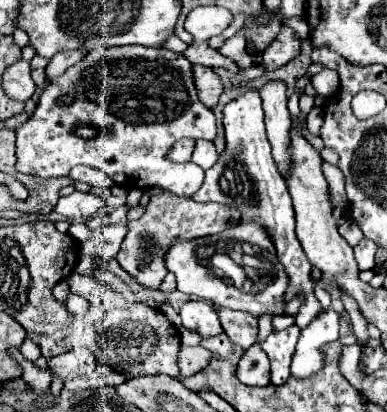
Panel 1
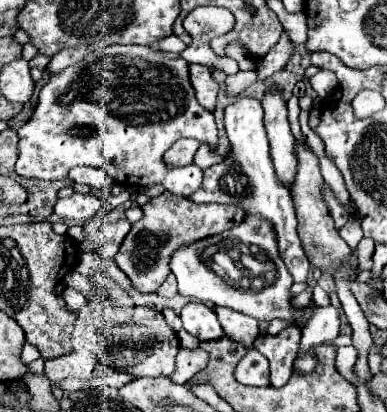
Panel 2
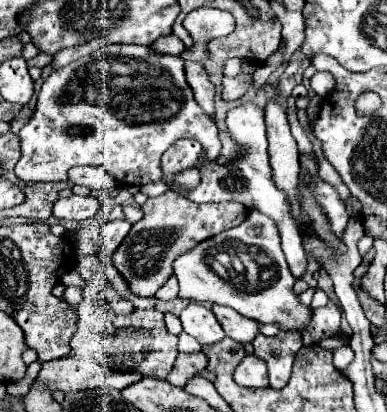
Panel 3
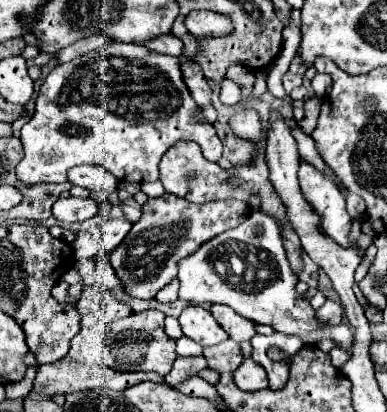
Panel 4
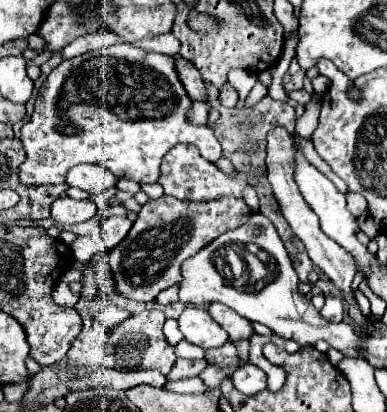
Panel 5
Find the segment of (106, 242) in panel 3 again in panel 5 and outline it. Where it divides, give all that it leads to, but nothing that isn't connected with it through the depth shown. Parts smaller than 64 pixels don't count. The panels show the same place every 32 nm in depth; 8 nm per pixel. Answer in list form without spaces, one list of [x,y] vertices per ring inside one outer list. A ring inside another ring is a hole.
[[[108,216],[104,222],[102,222],[102,234],[104,234],[104,246],[108,250],[112,250],[114,246],[118,246],[124,236],[128,234],[132,222],[126,218],[126,216]]]

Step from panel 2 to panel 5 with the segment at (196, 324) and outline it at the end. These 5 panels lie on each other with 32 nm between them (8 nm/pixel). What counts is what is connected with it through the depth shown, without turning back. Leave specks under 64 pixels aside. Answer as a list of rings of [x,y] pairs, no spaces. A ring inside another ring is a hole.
[[[186,306],[178,318],[178,324],[184,338],[202,348],[214,348],[228,340],[228,334],[218,326],[208,310],[202,310],[198,306]]]

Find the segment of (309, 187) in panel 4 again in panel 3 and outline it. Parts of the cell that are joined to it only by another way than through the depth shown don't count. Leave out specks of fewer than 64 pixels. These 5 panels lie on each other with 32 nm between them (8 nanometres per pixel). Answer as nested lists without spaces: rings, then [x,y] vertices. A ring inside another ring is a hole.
[[[316,178],[314,180],[314,196],[316,196],[318,204],[324,208],[326,216],[328,216],[328,220],[332,224],[332,232],[336,236],[342,236],[342,230],[344,230],[350,216],[348,216],[344,204],[342,204],[340,196],[336,194],[336,190],[330,184],[326,184],[324,180]]]

